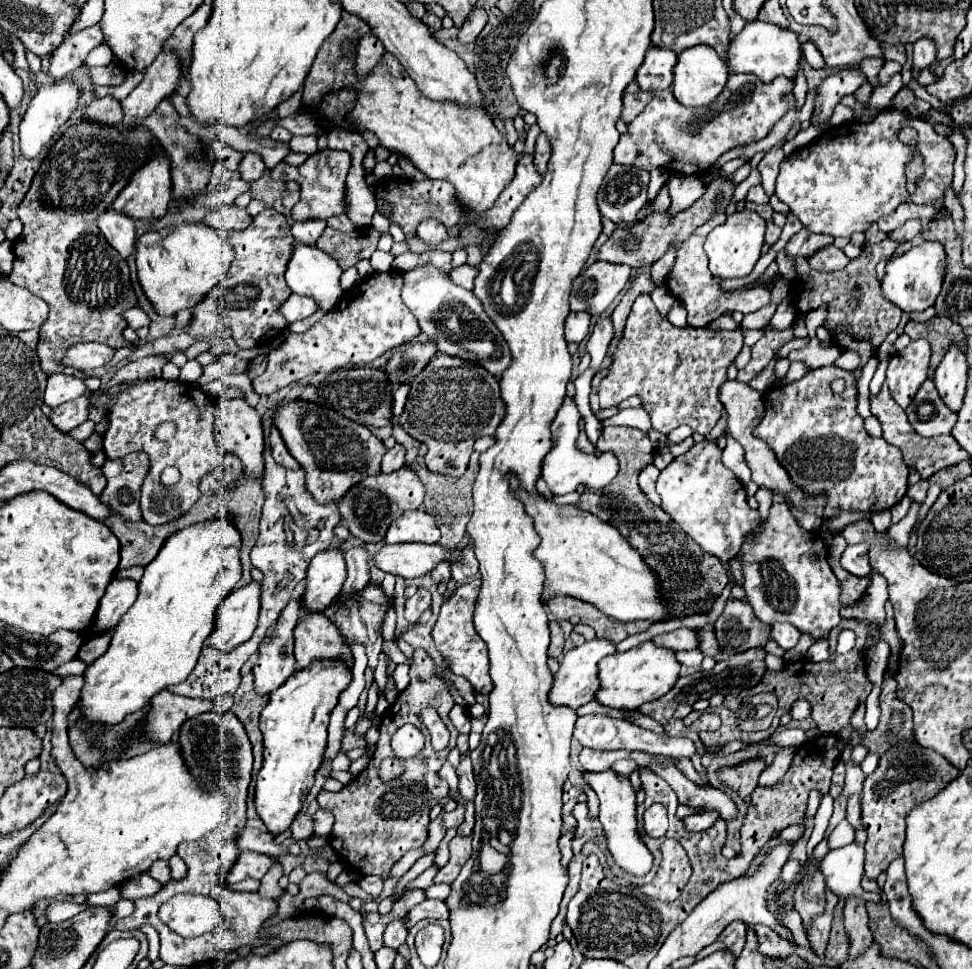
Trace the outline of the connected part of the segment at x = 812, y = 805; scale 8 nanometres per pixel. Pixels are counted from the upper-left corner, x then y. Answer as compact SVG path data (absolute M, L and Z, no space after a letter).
M811 792L811 794L809 794L809 806L807 806L807 812L805 812L805 818L803 818L803 826L805 826L805 822L807 822L809 818L815 816L821 798L823 798L823 796L819 796L819 792Z

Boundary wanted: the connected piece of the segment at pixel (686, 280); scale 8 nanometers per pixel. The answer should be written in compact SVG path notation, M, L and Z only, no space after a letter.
M719 212L715 214L707 224L699 226L685 242L683 246L679 248L677 252L677 260L675 260L675 266L671 270L671 274L667 276L665 284L669 288L669 292L679 300L683 302L683 306L687 308L689 316L689 324L691 326L705 326L709 320L725 314L725 312L743 312L743 314L749 314L749 312L755 312L763 306L767 306L771 302L771 290L769 288L737 288L737 290L731 290L731 292L723 292L717 284L717 280L709 274L708 258L705 252L703 252L703 244L705 244L705 238L707 234L719 226L721 222L725 220L725 214Z

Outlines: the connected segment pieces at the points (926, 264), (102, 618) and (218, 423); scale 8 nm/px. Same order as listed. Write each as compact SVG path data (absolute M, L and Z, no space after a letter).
M921 242L919 246L913 246L909 252L897 256L891 260L885 268L885 278L883 278L883 294L895 302L903 312L911 310L925 310L935 304L937 294L941 292L941 282L945 276L945 266L947 266L947 254L941 242Z
M113 578L107 586L107 594L103 596L99 604L99 616L95 616L93 632L105 632L119 624L121 616L131 608L131 604L137 600L139 594L139 582L133 578Z
M221 398L215 406L215 438L223 452L233 452L241 458L247 476L263 474L263 428L261 416L243 398Z

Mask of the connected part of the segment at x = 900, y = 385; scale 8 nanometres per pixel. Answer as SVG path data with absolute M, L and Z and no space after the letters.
M915 340L901 352L893 354L887 368L887 384L891 396L901 408L907 408L915 392L929 376L931 346L927 340Z

